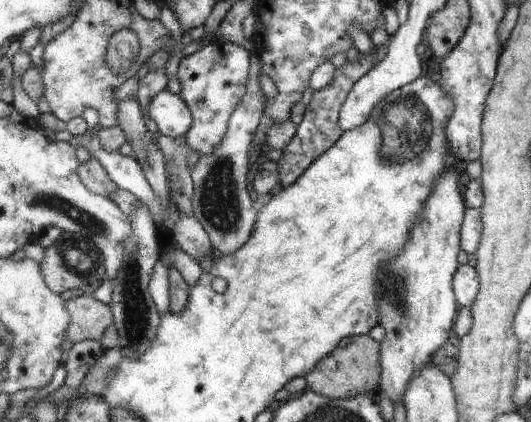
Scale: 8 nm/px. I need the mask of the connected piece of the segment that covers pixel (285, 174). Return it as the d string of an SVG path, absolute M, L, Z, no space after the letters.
M379 46L373 47L369 53L360 53L355 61L346 61L341 67L337 67L333 74L333 80L325 88L314 91L312 98L306 104L302 121L296 125L295 136L291 142L282 150L283 155L276 161L278 164L278 179L281 188L287 188L296 182L305 171L324 152L329 151L343 136L343 125L339 122L340 110L344 106L353 86L363 78L364 74L376 66L377 57L375 53Z

